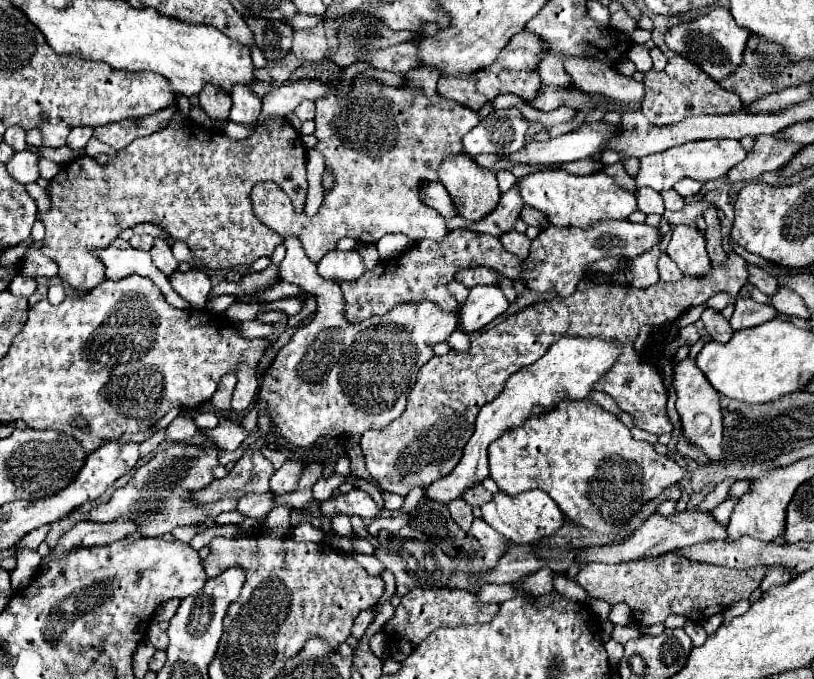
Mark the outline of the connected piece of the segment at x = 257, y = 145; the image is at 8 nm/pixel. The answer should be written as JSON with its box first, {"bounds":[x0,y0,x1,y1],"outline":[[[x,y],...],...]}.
{"bounds":[37,111,307,291],"outline":[[[177,111],[161,133],[157,131],[149,137],[135,139],[105,167],[97,165],[97,161],[91,157],[77,157],[75,161],[63,165],[47,187],[53,203],[51,211],[37,215],[47,229],[41,253],[57,263],[57,275],[75,291],[91,291],[105,279],[105,267],[101,267],[101,261],[93,255],[93,251],[107,247],[123,229],[139,223],[153,223],[163,227],[171,237],[185,241],[197,261],[209,269],[233,269],[239,265],[249,265],[259,257],[271,257],[273,249],[283,243],[281,235],[269,231],[269,227],[255,219],[251,207],[251,189],[261,181],[277,183],[287,195],[291,195],[295,211],[303,211],[307,199],[305,147],[299,133],[287,123],[287,119],[267,119],[249,139],[233,141],[215,129],[201,129],[191,121],[183,121],[181,113]]]}

